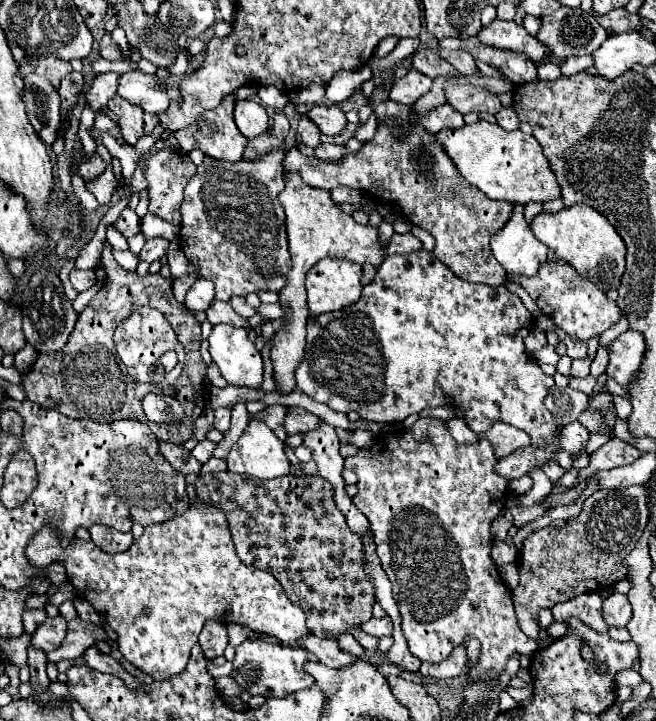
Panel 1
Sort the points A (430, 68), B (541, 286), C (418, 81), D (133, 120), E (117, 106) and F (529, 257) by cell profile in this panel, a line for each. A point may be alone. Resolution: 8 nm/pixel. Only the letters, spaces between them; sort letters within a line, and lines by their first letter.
A
B
C
D E
F

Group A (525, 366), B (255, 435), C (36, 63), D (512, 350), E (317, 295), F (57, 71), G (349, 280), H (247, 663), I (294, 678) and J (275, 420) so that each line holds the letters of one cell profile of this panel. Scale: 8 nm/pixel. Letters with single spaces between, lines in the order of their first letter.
A D
B
C F
E G
H I
J

